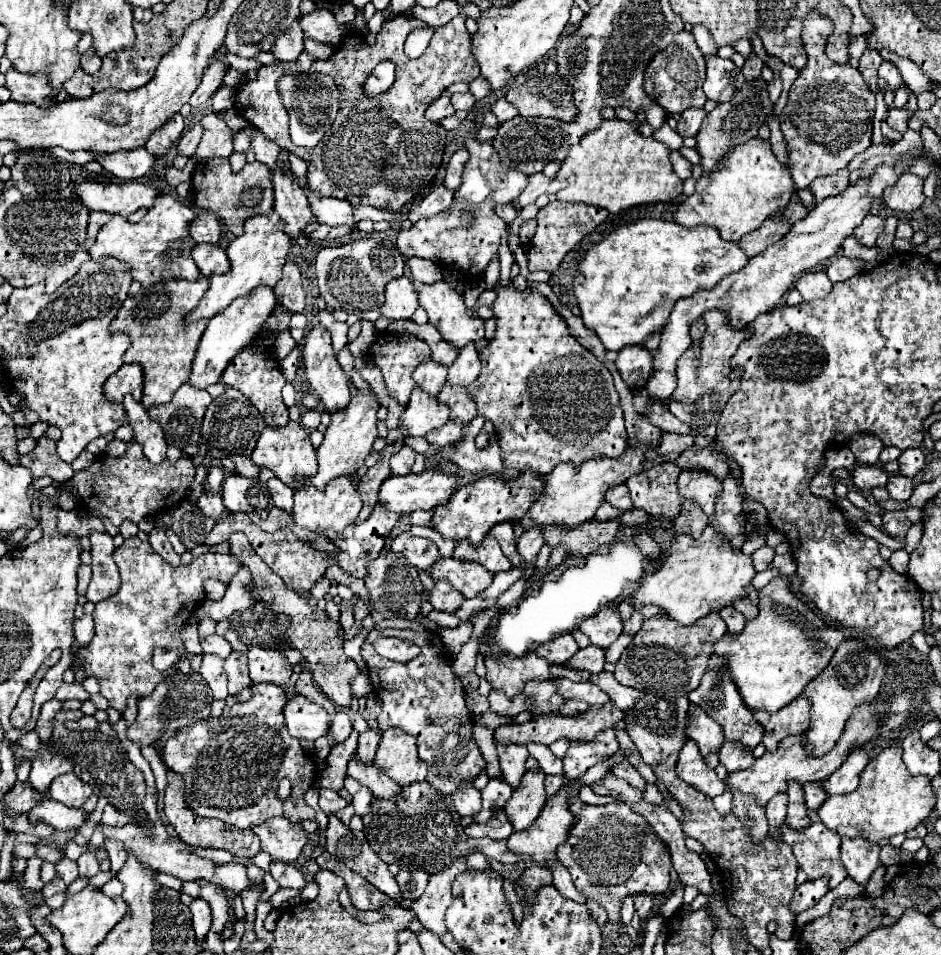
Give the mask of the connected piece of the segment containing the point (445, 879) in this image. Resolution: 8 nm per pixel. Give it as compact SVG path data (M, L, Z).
M457 859L445 871L431 875L425 893L419 899L415 899L413 905L411 905L411 909L415 911L415 915L423 923L423 927L431 929L431 933L435 933L437 937L443 937L445 933L449 933L449 929L443 923L443 919L445 919L447 907L453 901L453 897L451 897L451 883L465 869L467 869L465 859Z

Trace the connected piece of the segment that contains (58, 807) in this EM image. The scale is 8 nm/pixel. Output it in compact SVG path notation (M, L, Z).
M51 797L39 799L35 803L35 807L31 811L27 811L27 817L33 825L45 823L65 835L75 835L79 831L79 827L83 827L89 821L89 813L85 813L81 807L71 809Z

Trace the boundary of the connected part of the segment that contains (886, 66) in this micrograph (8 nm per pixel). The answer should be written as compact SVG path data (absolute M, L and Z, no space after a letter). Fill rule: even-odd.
M883 61L883 63L881 63L881 67L879 67L879 77L887 81L887 85L889 85L889 89L891 89L893 93L906 85L903 83L903 77L901 77L899 69L897 69L891 61Z

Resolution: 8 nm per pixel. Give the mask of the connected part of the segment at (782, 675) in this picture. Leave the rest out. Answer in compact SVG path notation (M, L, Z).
M785 577L771 579L759 591L757 605L759 605L759 615L753 621L747 621L747 625L741 633L725 633L719 641L715 641L713 655L721 657L725 661L725 665L721 667L721 673L729 675L735 681L735 685L743 697L743 703L747 705L749 711L775 713L781 707L785 707L787 703L791 703L793 699L797 699L801 695L801 691L805 689L805 685L811 679L815 679L829 665L835 649L843 643L845 633L827 627L801 599L797 599L791 593L789 581Z

